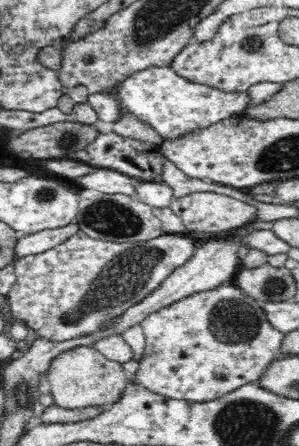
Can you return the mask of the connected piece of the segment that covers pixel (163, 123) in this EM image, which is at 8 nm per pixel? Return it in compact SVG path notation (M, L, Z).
M170 67L146 68L130 76L118 88L122 102L112 92L89 94L87 103L96 111L100 120L113 121L121 115L121 108L126 107L130 114L138 115L138 119L150 123L163 139L171 139L185 135L186 131L196 131L200 127L228 118L233 114L243 112L247 108L248 95L246 92L222 92L204 84L194 84Z

